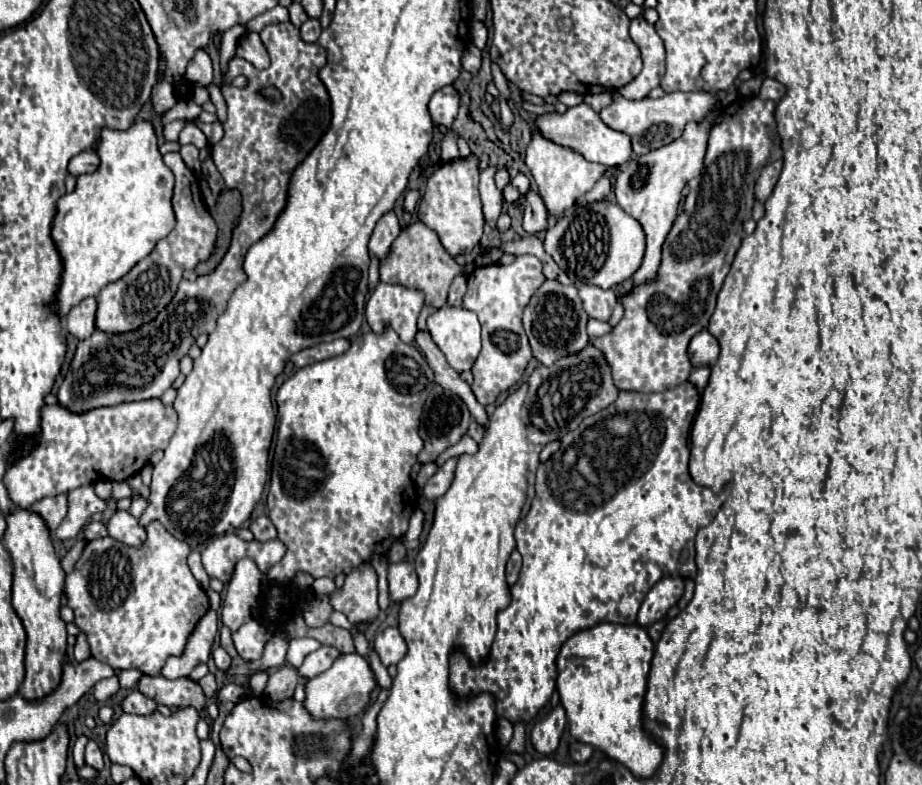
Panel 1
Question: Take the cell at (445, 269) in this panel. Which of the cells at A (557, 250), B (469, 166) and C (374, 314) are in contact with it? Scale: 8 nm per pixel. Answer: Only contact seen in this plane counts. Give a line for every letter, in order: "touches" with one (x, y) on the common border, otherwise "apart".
A: apart
B: touches (438, 237)
C: touches (407, 288)

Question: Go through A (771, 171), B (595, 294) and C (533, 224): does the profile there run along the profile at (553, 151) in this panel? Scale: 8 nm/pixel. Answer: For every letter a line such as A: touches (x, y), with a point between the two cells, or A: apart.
A: apart
B: apart
C: touches (543, 203)

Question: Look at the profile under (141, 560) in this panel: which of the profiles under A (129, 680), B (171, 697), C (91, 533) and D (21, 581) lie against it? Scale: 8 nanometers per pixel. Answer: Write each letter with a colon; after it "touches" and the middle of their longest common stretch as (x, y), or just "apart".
A: touches (129, 669)
B: touches (150, 674)
C: touches (97, 538)
D: touches (64, 586)

